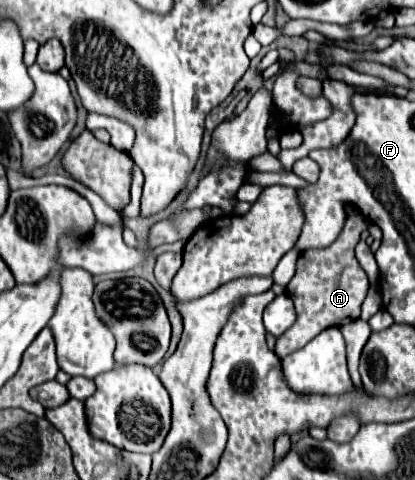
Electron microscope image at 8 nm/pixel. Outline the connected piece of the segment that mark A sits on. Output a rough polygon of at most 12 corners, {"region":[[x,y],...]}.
{"region":[[349,215],[342,257],[298,257],[286,285],[296,323],[280,359],[360,317],[368,277],[354,247],[368,219]]}

